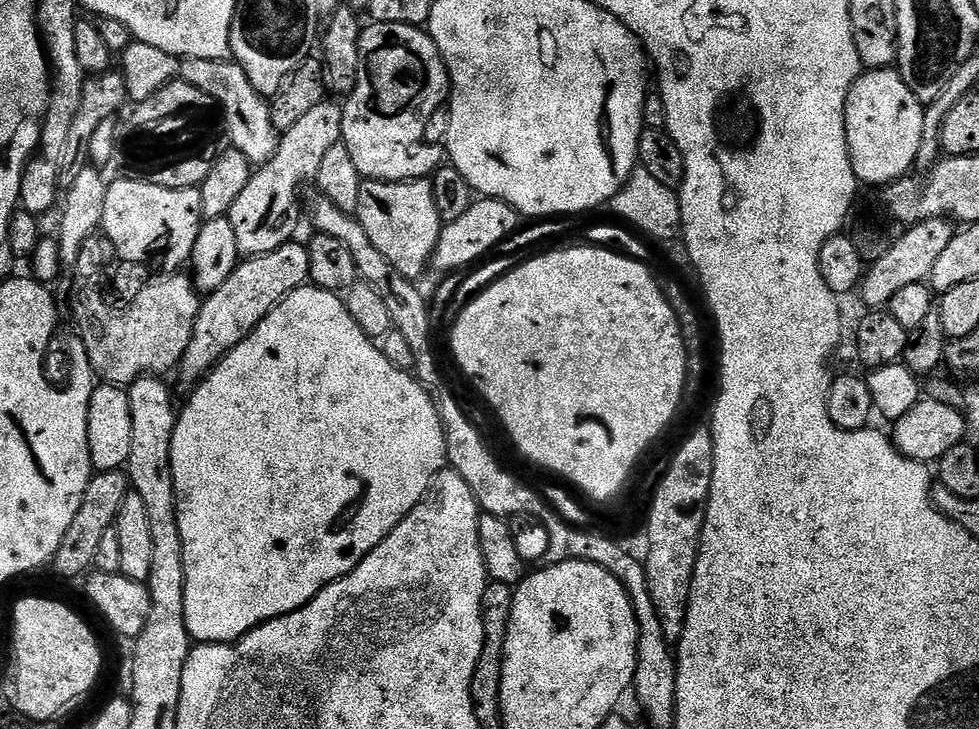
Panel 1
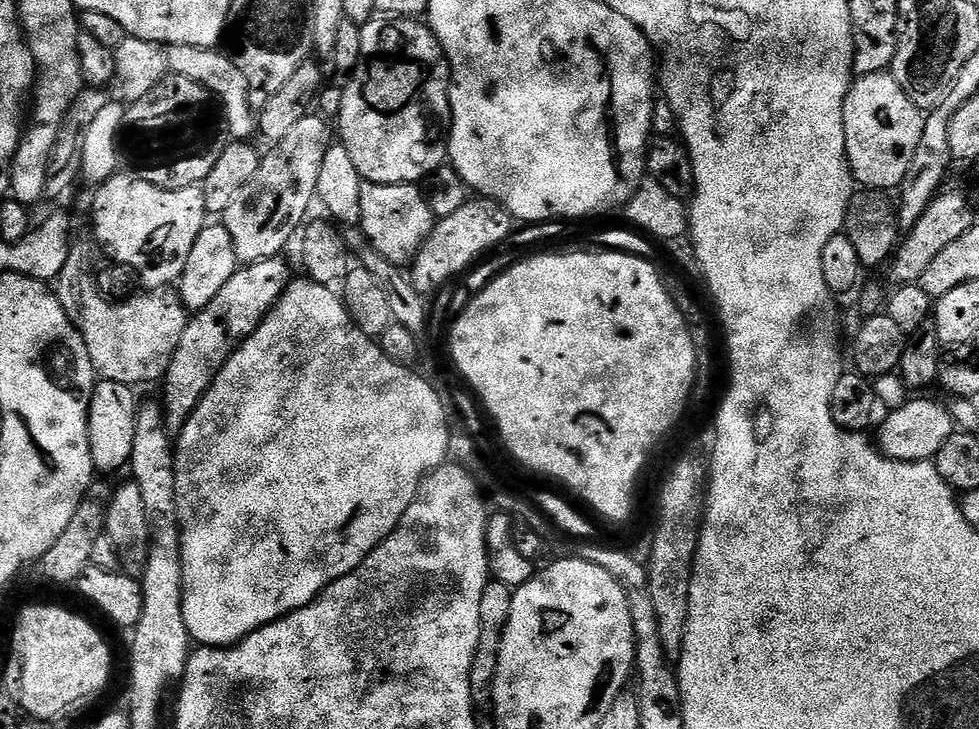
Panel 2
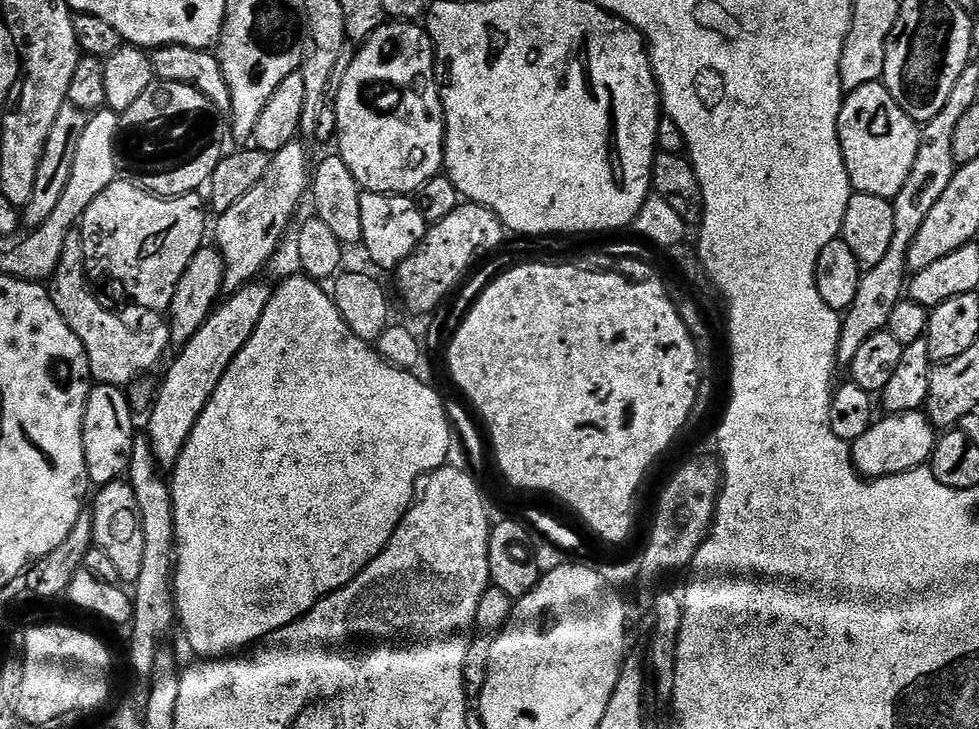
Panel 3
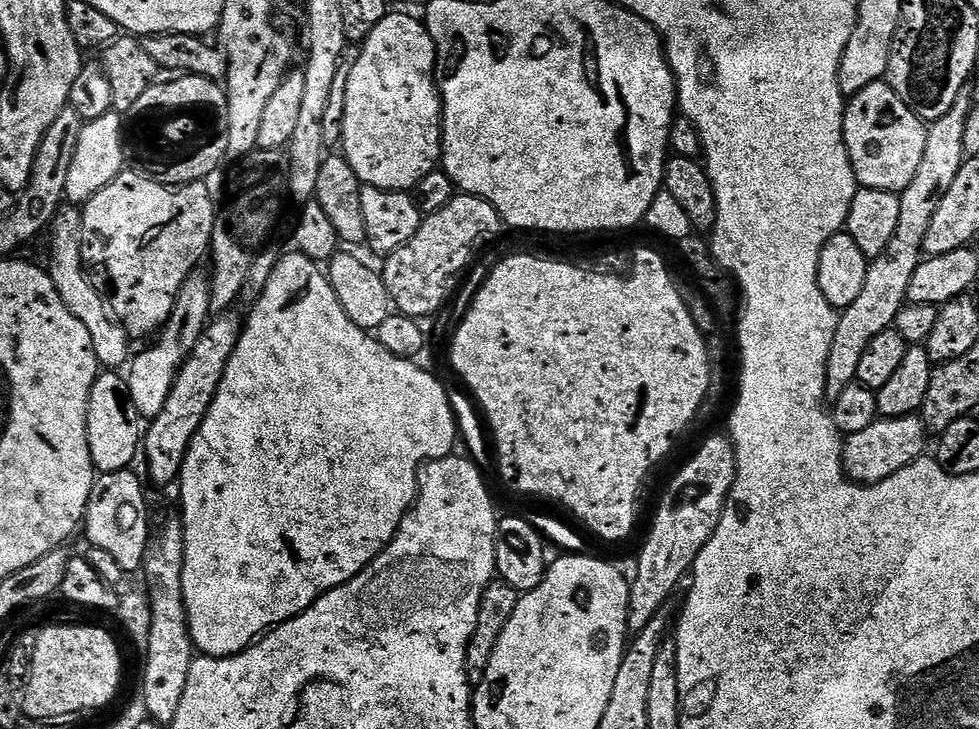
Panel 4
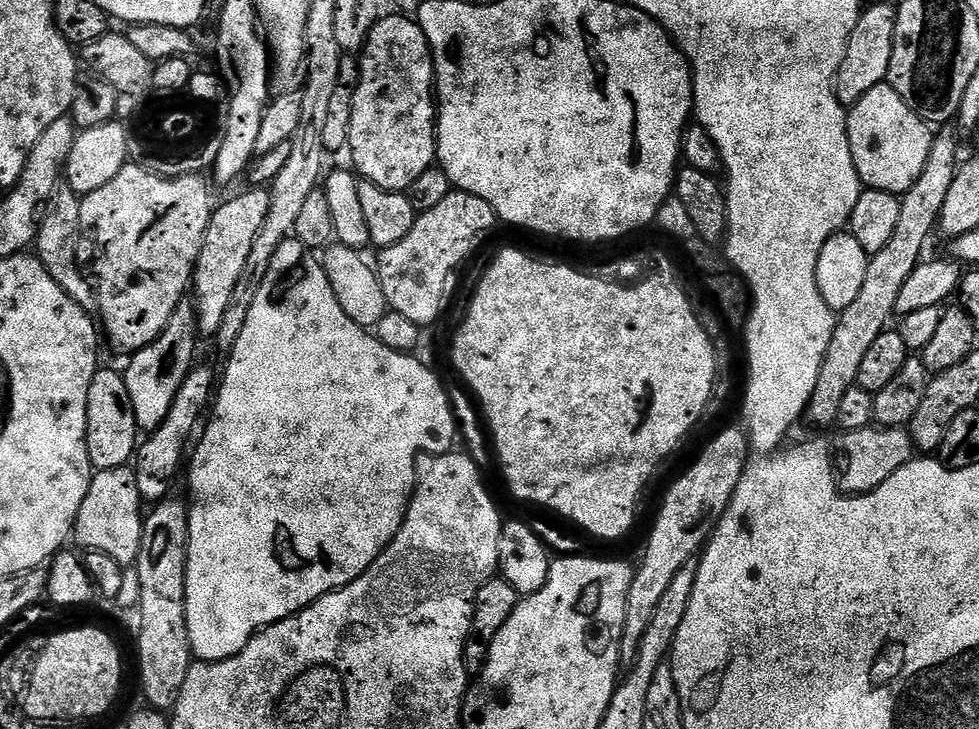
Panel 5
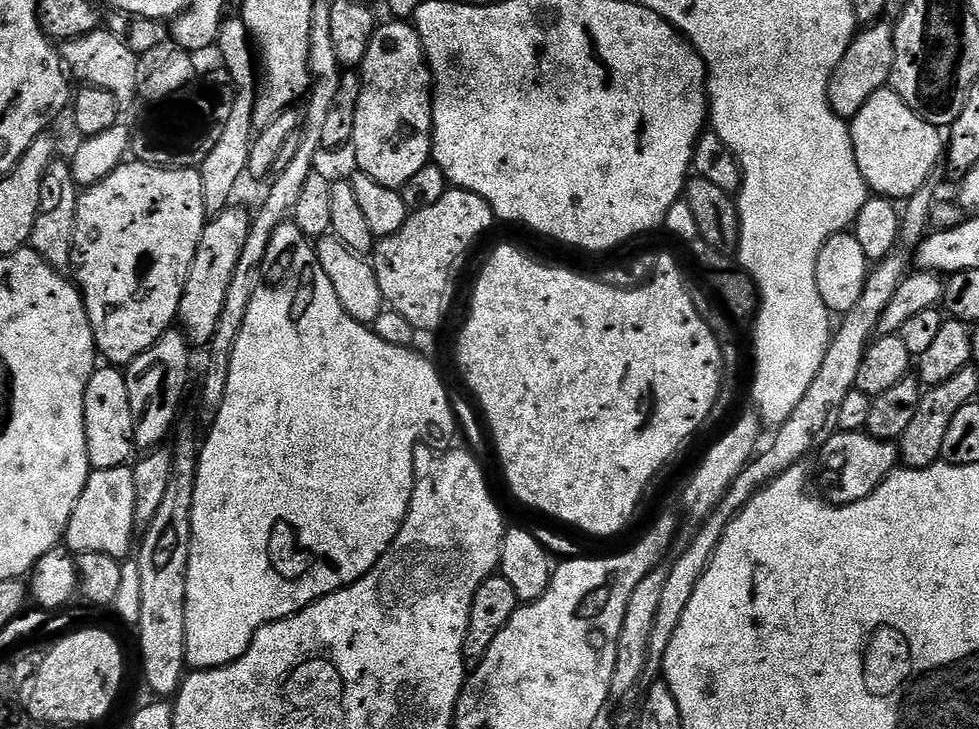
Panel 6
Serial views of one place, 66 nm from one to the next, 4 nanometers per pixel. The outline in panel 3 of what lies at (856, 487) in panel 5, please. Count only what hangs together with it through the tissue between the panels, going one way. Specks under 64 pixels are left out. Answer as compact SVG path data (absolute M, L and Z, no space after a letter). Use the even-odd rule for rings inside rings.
M927 411L884 414L872 423L862 438L851 443L853 463L857 471L868 478L893 476L911 468L922 468L931 461L937 439L938 428Z

